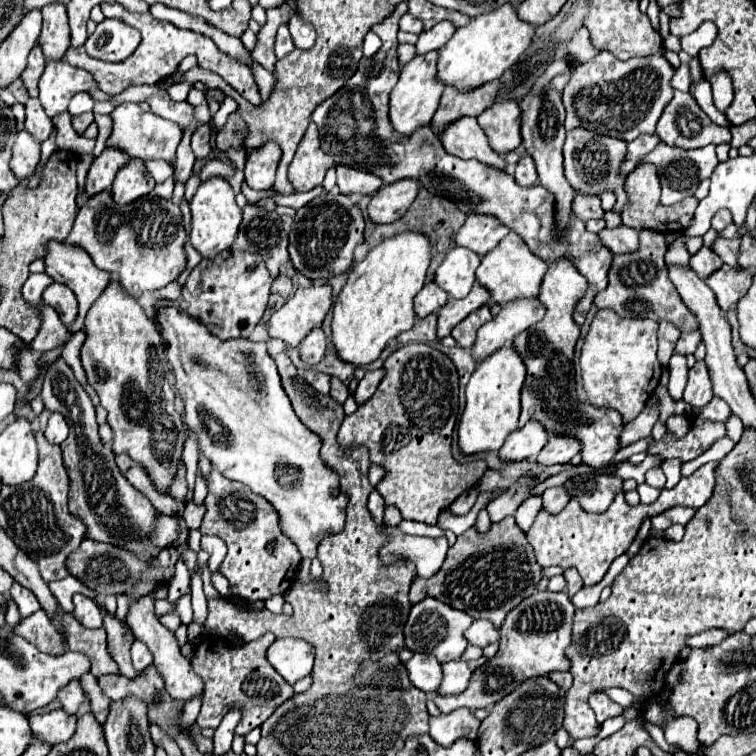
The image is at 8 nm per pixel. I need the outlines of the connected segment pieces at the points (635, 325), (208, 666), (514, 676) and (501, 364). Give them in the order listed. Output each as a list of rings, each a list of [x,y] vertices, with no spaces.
[[[600,309],[590,323],[590,331],[584,339],[580,367],[584,379],[584,391],[590,405],[616,409],[624,423],[632,421],[656,387],[654,367],[658,371],[658,325],[650,319],[622,319],[612,309]]]
[[[266,635],[258,641],[250,641],[240,647],[234,647],[226,639],[206,637],[200,645],[196,645],[192,649],[190,665],[204,681],[202,709],[196,719],[198,727],[216,729],[220,725],[222,717],[236,705],[244,713],[242,721],[236,727],[236,733],[246,735],[254,727],[260,727],[278,705],[282,705],[286,699],[290,699],[294,695],[294,689],[266,661],[266,651],[274,643],[274,639],[276,639],[274,635]]]
[[[546,589],[546,591],[526,597],[526,601],[522,601],[522,605],[514,607],[506,615],[506,621],[500,627],[498,653],[472,673],[470,685],[466,687],[466,691],[458,693],[458,695],[442,695],[442,697],[438,697],[438,693],[434,693],[434,703],[438,705],[438,709],[442,713],[450,713],[458,707],[466,707],[472,711],[486,709],[486,707],[492,707],[496,701],[500,701],[520,681],[524,681],[528,677],[548,675],[556,670],[568,671],[571,663],[565,656],[565,649],[572,641],[574,611],[576,611],[576,607],[572,605],[570,597],[564,591],[552,593]]]
[[[504,345],[498,353],[492,353],[478,363],[466,385],[466,409],[458,425],[458,445],[464,453],[480,453],[500,449],[506,435],[518,427],[522,381],[526,381],[526,365],[514,345]]]

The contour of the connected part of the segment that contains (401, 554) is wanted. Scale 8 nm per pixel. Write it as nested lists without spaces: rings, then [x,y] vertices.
[[[388,527],[386,533],[390,535],[390,539],[380,551],[384,563],[392,563],[392,559],[414,561],[418,577],[422,579],[430,579],[434,573],[438,573],[448,553],[446,537],[438,537],[438,539],[412,537],[400,533],[396,527]]]

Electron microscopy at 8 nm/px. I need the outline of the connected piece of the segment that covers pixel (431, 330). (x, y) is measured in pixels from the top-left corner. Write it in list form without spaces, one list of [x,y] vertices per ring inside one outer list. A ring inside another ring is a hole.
[[[430,313],[430,317],[418,319],[410,331],[400,333],[400,335],[396,337],[398,343],[406,345],[406,343],[412,343],[412,341],[416,341],[416,343],[434,341],[434,339],[436,339],[436,319],[438,319],[438,315],[434,315],[434,313]]]

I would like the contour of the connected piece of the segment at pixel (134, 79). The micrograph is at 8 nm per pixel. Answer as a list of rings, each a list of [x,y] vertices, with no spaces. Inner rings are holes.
[[[104,1],[100,7],[102,7],[102,11],[104,11],[104,17],[120,19],[120,21],[124,21],[124,23],[128,23],[128,25],[134,25],[134,29],[142,31],[142,43],[140,43],[140,47],[138,47],[126,61],[122,61],[122,63],[106,63],[106,61],[92,59],[90,55],[86,55],[84,46],[75,49],[70,47],[70,49],[66,51],[66,61],[68,61],[70,65],[74,65],[74,67],[80,67],[80,69],[90,71],[90,73],[96,77],[100,89],[102,89],[106,95],[114,97],[114,95],[122,93],[124,89],[128,89],[130,85],[142,85],[142,83],[152,85],[152,83],[158,83],[158,81],[170,77],[186,55],[196,55],[200,67],[210,69],[210,71],[222,75],[222,77],[224,77],[238,93],[242,93],[250,103],[254,103],[254,105],[260,103],[260,93],[258,93],[258,87],[256,87],[254,77],[250,75],[250,71],[248,71],[248,69],[244,71],[244,65],[240,65],[238,61],[230,63],[230,57],[228,57],[226,53],[222,53],[210,39],[204,39],[204,35],[200,35],[200,33],[196,33],[196,31],[178,29],[178,27],[174,27],[172,23],[166,23],[166,21],[158,21],[158,19],[154,19],[150,13],[144,13],[144,15],[130,13],[130,11],[126,11],[122,5],[118,5],[118,3],[106,3],[106,1]]]

